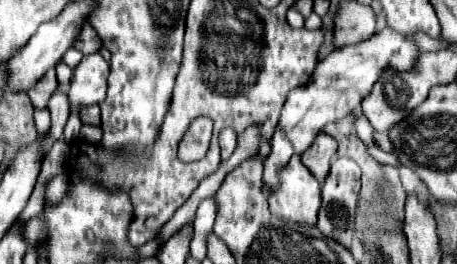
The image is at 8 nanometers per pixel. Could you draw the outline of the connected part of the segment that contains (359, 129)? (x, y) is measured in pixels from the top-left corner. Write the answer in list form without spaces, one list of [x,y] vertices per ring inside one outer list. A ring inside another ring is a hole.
[[[361,118],[361,120],[357,120],[357,126],[355,126],[355,132],[357,132],[357,136],[367,144],[367,146],[377,146],[375,144],[375,140],[373,140],[373,134],[375,134],[375,130],[373,130],[373,126],[371,126],[371,122],[367,122],[367,118]]]

